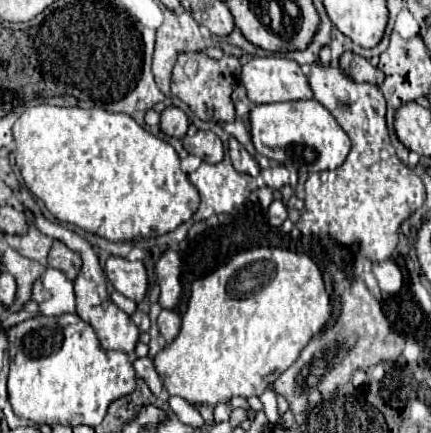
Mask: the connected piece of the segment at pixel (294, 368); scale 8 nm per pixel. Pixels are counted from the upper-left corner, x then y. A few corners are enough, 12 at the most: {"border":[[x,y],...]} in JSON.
{"border":[[364,281],[342,293],[332,329],[312,337],[274,381],[294,413],[308,393],[394,361],[390,329]]}

